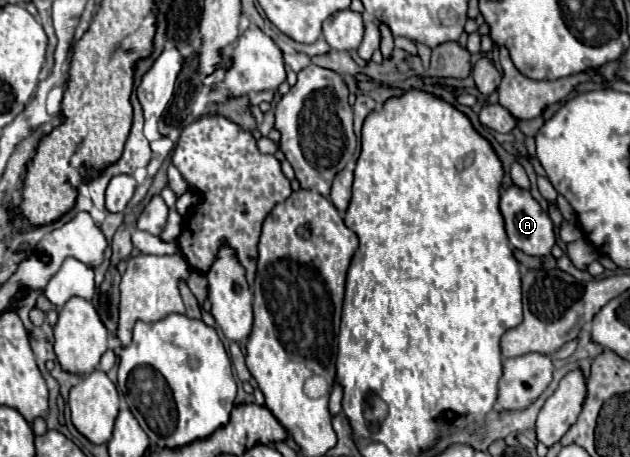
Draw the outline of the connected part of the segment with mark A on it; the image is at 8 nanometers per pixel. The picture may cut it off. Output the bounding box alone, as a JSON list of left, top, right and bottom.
[499,185,555,257]

